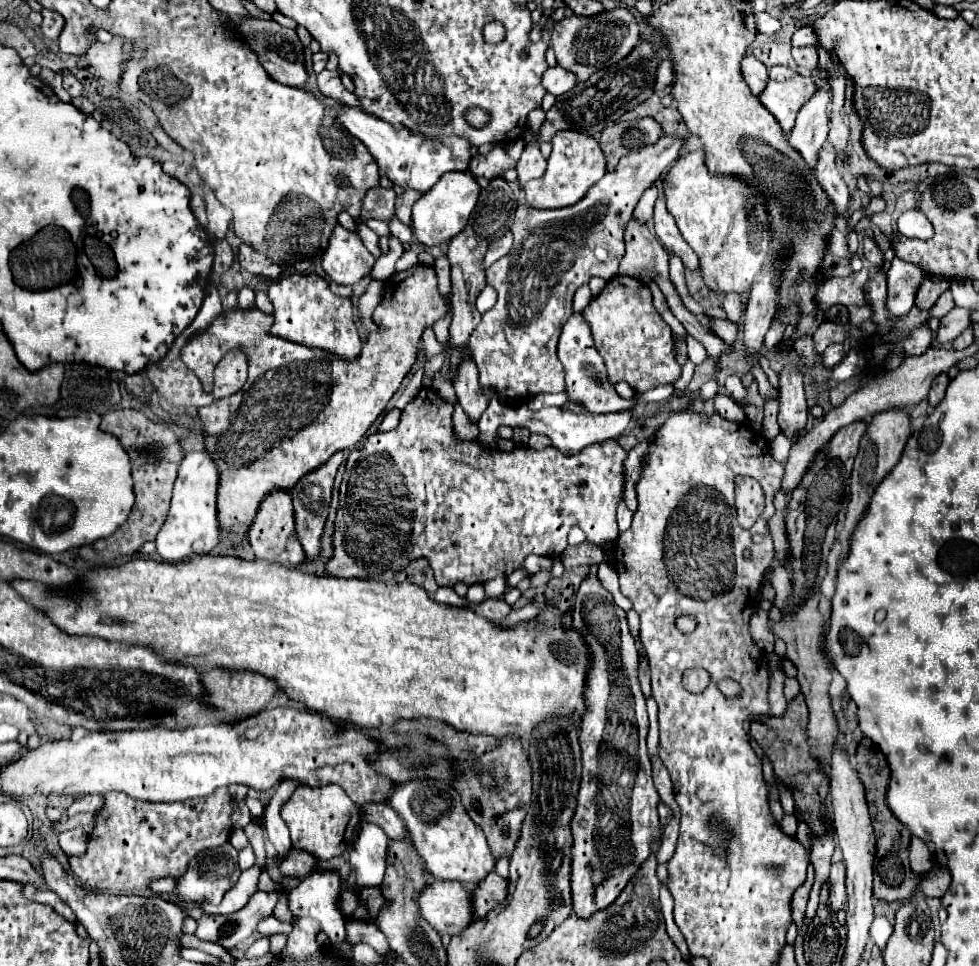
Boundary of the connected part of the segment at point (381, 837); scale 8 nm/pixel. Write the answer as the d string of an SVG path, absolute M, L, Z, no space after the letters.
M363 823L357 835L357 841L351 849L351 867L357 871L359 888L381 886L385 874L385 863L387 863L387 851L389 851L389 837L383 833L383 829L377 823Z

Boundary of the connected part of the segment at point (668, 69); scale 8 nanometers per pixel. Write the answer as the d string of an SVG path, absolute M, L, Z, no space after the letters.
M665 59L663 63L659 63L657 73L655 73L655 91L665 91L673 81L673 65L669 59Z

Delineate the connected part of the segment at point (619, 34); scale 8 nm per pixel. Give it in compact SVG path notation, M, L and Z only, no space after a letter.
M627 9L603 11L595 17L567 15L563 21L555 23L551 31L551 47L555 49L557 63L563 69L571 71L579 83L583 83L585 79L589 79L591 73L625 59L625 55L629 55L639 43L639 27L641 25L637 15L629 13Z

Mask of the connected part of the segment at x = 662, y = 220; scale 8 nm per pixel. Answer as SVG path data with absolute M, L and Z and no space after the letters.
M659 197L657 203L655 203L653 221L655 221L655 233L657 233L657 237L661 239L663 247L665 247L669 253L681 257L685 269L697 273L697 271L699 271L699 259L697 259L697 255L693 253L693 249L685 243L685 239L681 237L681 233L679 233L679 229L677 229L677 225L675 225L675 219L669 215L669 211L667 211L667 207L665 207L665 199L663 199L663 197Z

